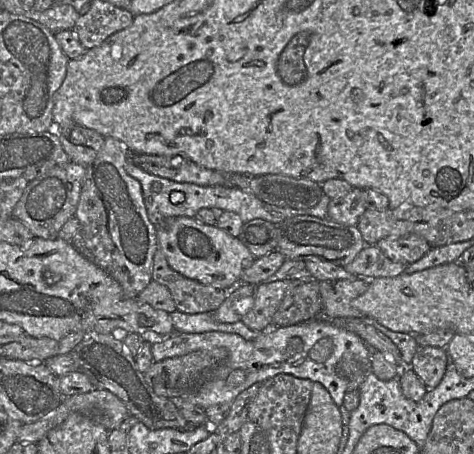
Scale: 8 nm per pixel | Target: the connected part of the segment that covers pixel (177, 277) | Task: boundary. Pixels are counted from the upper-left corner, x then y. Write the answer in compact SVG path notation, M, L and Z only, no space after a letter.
M160 248L153 258L152 280L167 287L176 310L187 314L213 313L223 303L228 291L202 284L173 270Z

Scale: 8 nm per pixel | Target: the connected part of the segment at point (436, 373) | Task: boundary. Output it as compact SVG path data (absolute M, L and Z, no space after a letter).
M418 348L412 358L410 367L428 389L438 386L449 362L445 348Z

